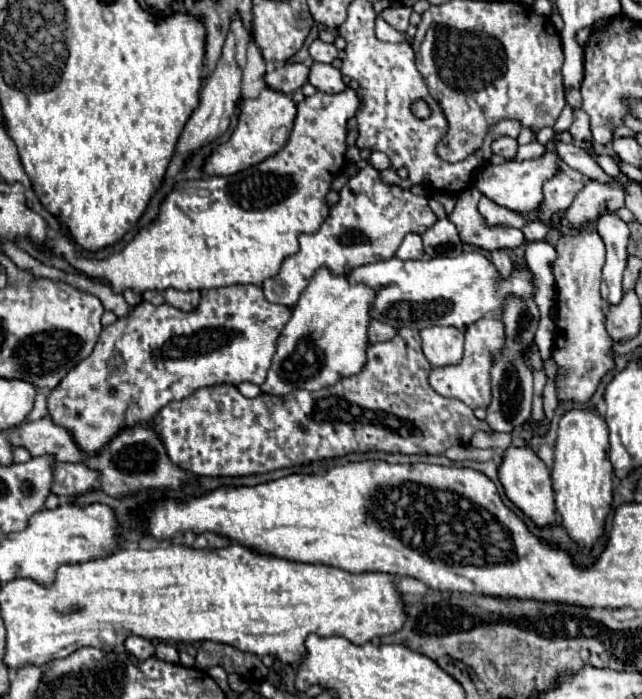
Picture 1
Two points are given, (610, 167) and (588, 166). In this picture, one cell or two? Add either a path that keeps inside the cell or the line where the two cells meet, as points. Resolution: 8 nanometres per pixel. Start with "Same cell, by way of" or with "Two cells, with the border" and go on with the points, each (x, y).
Two cells, with the border (594, 153), (593, 157), (600, 165), (600, 168), (611, 178)

